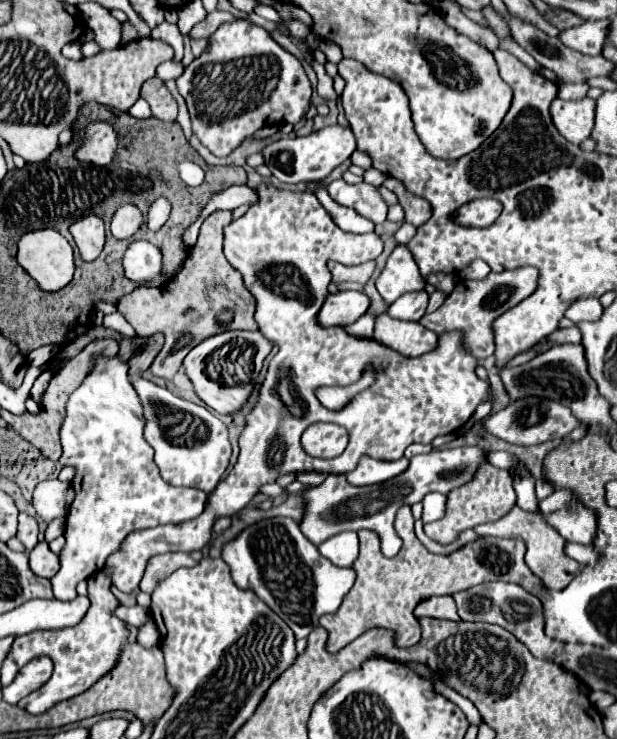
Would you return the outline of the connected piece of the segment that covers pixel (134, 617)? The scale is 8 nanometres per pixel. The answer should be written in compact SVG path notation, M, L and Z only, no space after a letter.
M120 606L120 610L116 610L116 616L124 618L128 622L128 626L130 626L134 636L138 632L138 628L150 620L150 612L146 608L142 608L142 606L132 606L132 608Z

